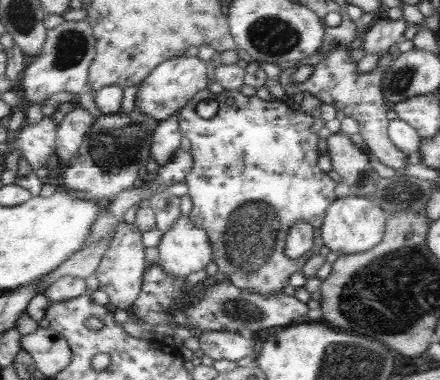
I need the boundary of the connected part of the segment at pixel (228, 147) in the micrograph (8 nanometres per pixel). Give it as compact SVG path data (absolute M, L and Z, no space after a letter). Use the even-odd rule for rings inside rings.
M206 88L204 91L198 92L198 94L195 94L189 100L189 103L186 104L184 108L181 108L179 110L178 117L179 117L183 136L188 138L188 140L191 142L190 151L193 154L193 159L195 160L195 167L190 171L190 174L188 174L187 179L185 180L185 183L188 186L188 194L191 197L191 200L193 203L193 208L191 209L191 212L188 215L188 218L190 218L190 220L192 220L192 222L196 224L196 228L202 228L208 233L208 236L210 237L210 240L211 240L212 248L214 249L214 254L213 254L214 262L218 266L219 271L226 276L226 281L229 281L232 285L249 290L250 292L253 292L256 294L270 295L270 294L275 294L275 292L280 292L284 290L284 288L286 288L286 286L290 284L290 276L292 276L294 272L301 272L302 268L304 268L304 264L308 262L308 256L310 254L318 254L318 252L320 252L320 248L322 248L322 245L323 245L322 228L323 228L324 218L327 216L328 207L330 207L332 203L335 203L338 200L338 196L336 196L336 186L338 186L338 182L336 182L336 180L332 180L332 178L330 178L330 176L328 176L328 174L324 172L324 170L320 170L320 166L318 166L318 158L320 158L320 150L318 150L318 146L320 146L320 136L318 136L318 133L310 132L310 126L312 126L312 124L316 122L316 115L314 113L307 114L306 112L302 112L302 110L300 110L297 105L293 105L291 101L288 99L283 99L283 100L279 99L279 100L272 100L272 101L261 100L260 98L256 97L256 95L246 96L246 94L242 94L242 92L239 92L239 90L232 91L227 89L223 90L223 92L221 93L213 94L212 92L210 92L210 90ZM202 100L214 100L217 102L218 111L213 117L206 119L196 114L196 106L198 106L198 104L200 104ZM297 222L307 222L308 224L311 224L316 229L315 231L316 244L314 245L314 248L311 250L310 254L308 254L307 256L301 257L301 258L289 258L285 253L286 239L288 238L288 231L290 230L290 227L294 226L294 224L296 224Z

